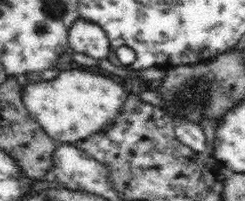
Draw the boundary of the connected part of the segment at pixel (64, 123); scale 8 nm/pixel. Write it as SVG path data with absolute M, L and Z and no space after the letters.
M78 69L62 71L52 81L25 83L21 88L25 108L57 144L84 140L107 128L118 117L128 97L124 88L112 78Z

